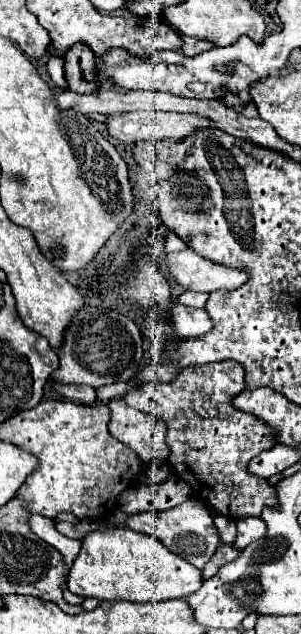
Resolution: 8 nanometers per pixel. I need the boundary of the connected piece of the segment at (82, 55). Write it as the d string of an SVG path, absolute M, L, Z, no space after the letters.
M77 43L65 53L65 79L75 93L97 93L101 83L97 77L97 57L89 47Z

